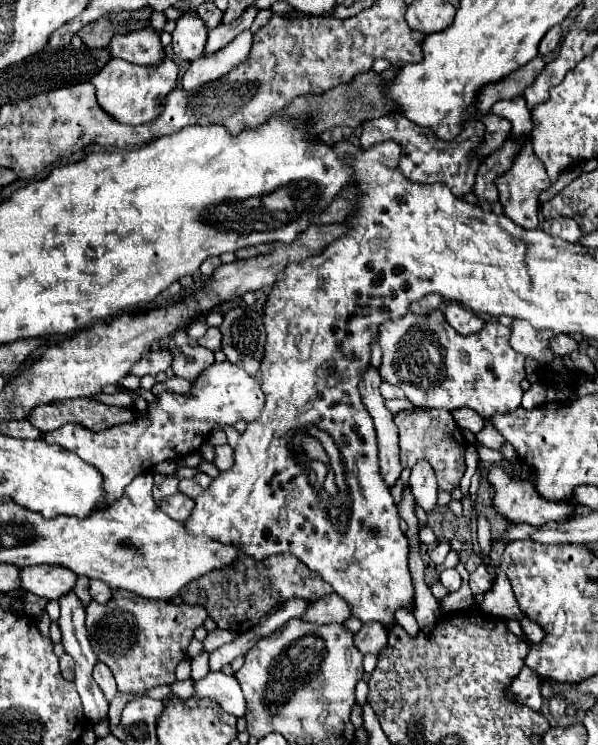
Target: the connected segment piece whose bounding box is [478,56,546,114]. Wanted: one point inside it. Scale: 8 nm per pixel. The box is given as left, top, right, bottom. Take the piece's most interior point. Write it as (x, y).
(514, 85)

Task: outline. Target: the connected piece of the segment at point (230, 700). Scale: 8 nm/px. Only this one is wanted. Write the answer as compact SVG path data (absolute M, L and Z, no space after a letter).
M208 672L204 678L194 682L194 698L210 698L224 712L240 718L244 716L244 694L234 676L222 672Z

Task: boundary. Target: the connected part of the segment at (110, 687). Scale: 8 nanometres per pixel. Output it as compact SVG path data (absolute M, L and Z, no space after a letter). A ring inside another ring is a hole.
M98 662L98 664L94 666L94 680L98 682L98 686L102 688L102 692L104 692L104 696L106 696L108 700L112 700L112 698L116 696L114 676L112 676L112 672L108 670L108 666L106 666L104 662Z

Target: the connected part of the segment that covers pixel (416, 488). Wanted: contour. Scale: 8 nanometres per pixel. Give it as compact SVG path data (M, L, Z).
M418 462L412 468L412 476L410 476L410 484L412 484L412 492L416 496L416 502L420 508L424 508L426 512L432 512L436 508L436 478L434 478L434 470L430 470L428 462Z

